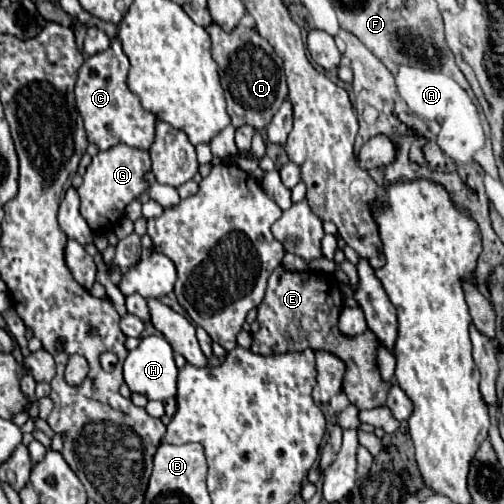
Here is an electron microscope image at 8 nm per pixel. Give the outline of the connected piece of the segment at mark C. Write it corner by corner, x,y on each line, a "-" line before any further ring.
118,39
110,41
110,47
94,57
88,57
76,81
76,105
84,119
84,129
88,133
88,141
94,143
100,151
110,149
112,145
124,143
128,147
148,149
150,141
154,141
154,121
158,121
150,111
140,105
136,93
132,93
126,85
128,75
128,57
122,51

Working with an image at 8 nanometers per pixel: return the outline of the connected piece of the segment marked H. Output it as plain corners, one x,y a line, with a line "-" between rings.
160,335
142,337
140,345
134,351
130,351
124,361
124,383
130,387
132,393
146,395
148,399
164,401
168,397
176,397
176,377
178,377
178,369
174,363
172,347

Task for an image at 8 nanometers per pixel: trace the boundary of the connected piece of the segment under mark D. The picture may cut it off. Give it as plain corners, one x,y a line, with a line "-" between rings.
214,23
206,31
212,37
212,55
220,69
220,81
226,91
228,115
232,117
234,129
250,125
256,131
262,131
276,115
282,101
288,97
282,59
274,53
274,47
254,29
238,25
232,33
226,33

